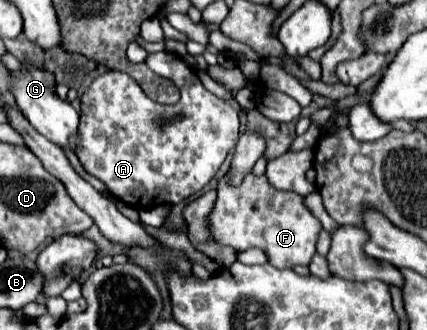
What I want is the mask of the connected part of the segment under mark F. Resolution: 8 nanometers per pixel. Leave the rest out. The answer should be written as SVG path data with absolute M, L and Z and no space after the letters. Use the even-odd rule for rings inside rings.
M248 172L240 186L228 182L230 174L222 176L218 182L218 200L210 214L210 232L216 242L236 248L242 252L246 248L262 248L276 268L308 266L316 252L318 232L322 224L306 208L302 196L288 190L274 188L266 176L254 176Z

